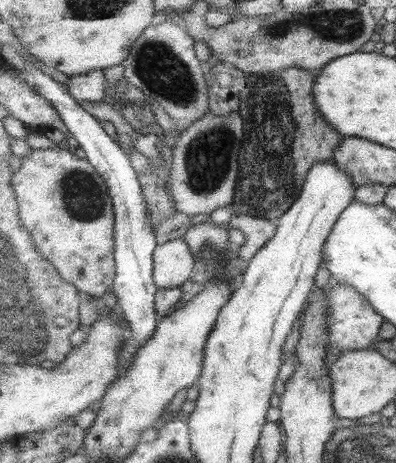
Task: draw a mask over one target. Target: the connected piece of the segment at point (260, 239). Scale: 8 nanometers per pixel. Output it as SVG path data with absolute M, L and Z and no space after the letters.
M238 213L231 217L229 225L244 234L246 242L240 246L239 256L251 261L255 254L273 239L277 231L277 221L271 221L251 214Z

